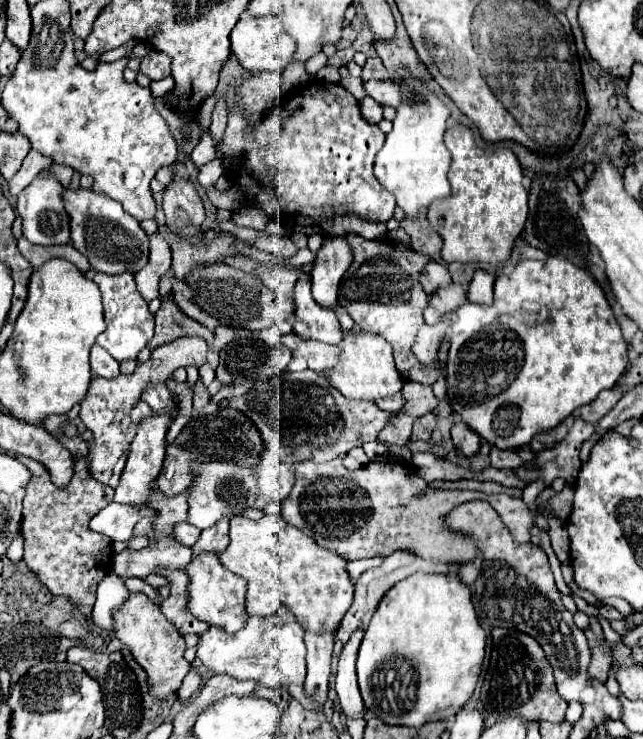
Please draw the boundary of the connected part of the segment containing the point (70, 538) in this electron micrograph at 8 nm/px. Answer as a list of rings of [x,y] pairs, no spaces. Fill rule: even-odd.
[[[27,457],[17,459],[23,461],[33,473],[23,499],[23,561],[35,573],[37,581],[49,589],[49,593],[67,597],[69,603],[77,605],[81,615],[89,621],[95,603],[95,589],[99,581],[111,571],[113,549],[111,539],[91,531],[87,521],[91,521],[95,513],[113,501],[115,489],[91,479],[89,467],[85,467],[85,457],[75,459],[75,475],[69,487],[55,487],[41,463]]]

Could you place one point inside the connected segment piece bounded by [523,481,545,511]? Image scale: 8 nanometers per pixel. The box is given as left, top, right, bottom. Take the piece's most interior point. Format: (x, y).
(534, 489)

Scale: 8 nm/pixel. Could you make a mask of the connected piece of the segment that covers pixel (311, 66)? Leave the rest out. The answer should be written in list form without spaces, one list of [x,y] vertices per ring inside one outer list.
[[[317,53],[317,55],[313,55],[307,63],[305,63],[305,69],[307,69],[307,73],[313,77],[323,65],[327,63],[327,57],[325,57],[325,53]]]

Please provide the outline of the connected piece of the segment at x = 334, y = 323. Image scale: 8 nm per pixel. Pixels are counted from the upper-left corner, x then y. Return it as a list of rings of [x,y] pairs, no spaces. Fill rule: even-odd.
[[[301,275],[295,285],[295,323],[293,329],[303,339],[317,339],[337,345],[343,339],[335,311],[319,305],[311,295],[311,277]]]

